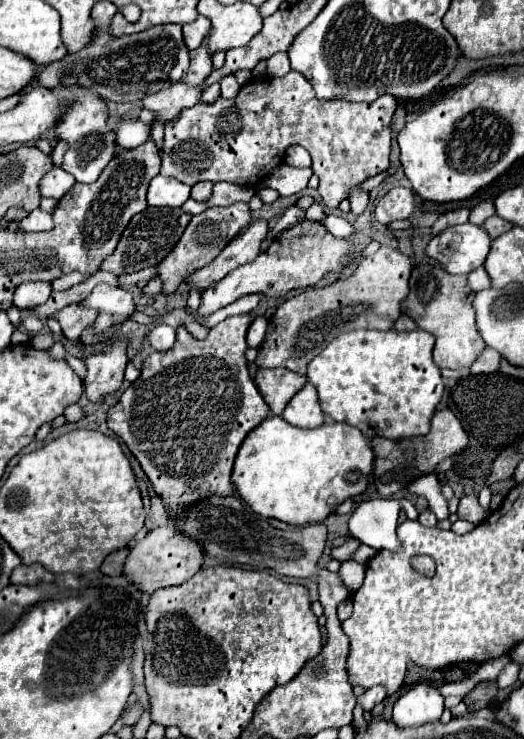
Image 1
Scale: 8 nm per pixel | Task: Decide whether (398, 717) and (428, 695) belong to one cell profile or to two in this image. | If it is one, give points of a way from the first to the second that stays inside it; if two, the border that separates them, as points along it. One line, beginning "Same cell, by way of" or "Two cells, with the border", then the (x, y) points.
Same cell, by way of (414, 704), (431, 698)

